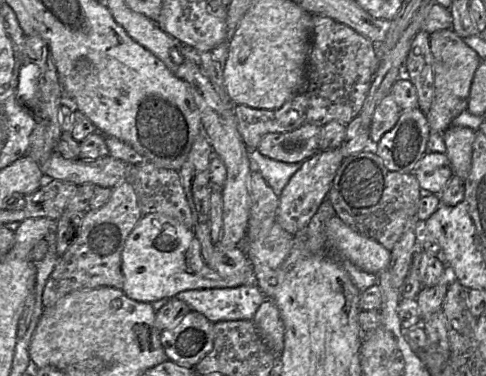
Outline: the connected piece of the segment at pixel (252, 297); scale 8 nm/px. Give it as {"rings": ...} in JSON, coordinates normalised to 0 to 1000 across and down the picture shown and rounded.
{"rings":[[[525,755],[381,771],[362,782],[360,790],[379,801],[391,824],[418,835],[436,859],[451,854],[519,851],[529,819],[547,795]]]}

